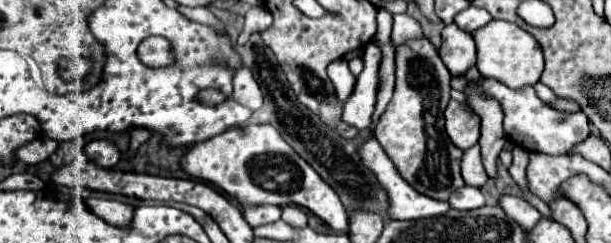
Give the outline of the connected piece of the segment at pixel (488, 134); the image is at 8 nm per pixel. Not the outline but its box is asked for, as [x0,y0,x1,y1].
[467,83,505,177]

